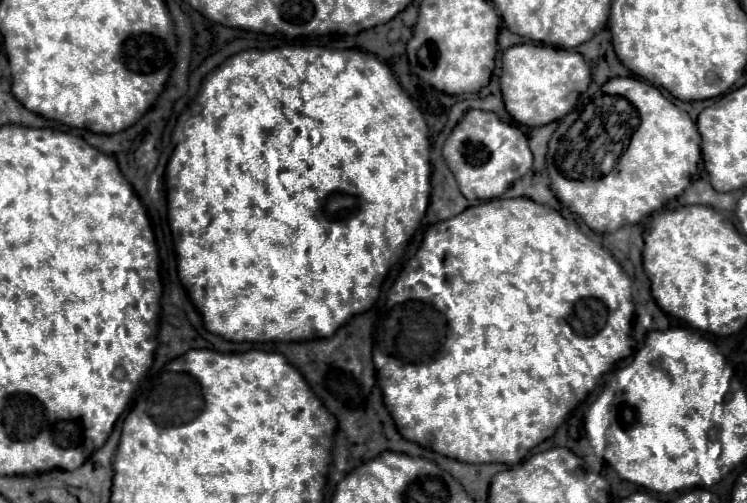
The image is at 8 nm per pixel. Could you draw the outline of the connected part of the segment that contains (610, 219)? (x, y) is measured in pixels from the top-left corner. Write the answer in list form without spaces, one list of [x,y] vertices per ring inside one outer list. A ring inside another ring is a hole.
[[[616,77],[601,88],[612,96],[622,96],[632,102],[642,118],[640,126],[630,138],[626,154],[618,160],[618,166],[603,177],[568,180],[558,174],[558,168],[550,160],[550,182],[556,198],[578,214],[586,226],[594,232],[614,232],[628,224],[638,224],[644,216],[660,210],[674,200],[692,182],[700,160],[700,134],[690,116],[672,104],[658,88],[634,77]]]

